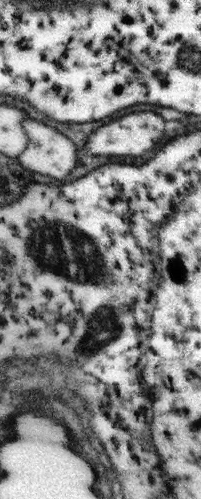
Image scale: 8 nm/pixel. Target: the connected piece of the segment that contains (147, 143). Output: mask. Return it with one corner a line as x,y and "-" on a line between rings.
139,112
139,114
129,114
123,116
107,126
97,128
89,140
87,140
87,150
95,156
141,156
143,152
151,150
165,131
165,122
161,116
153,112

